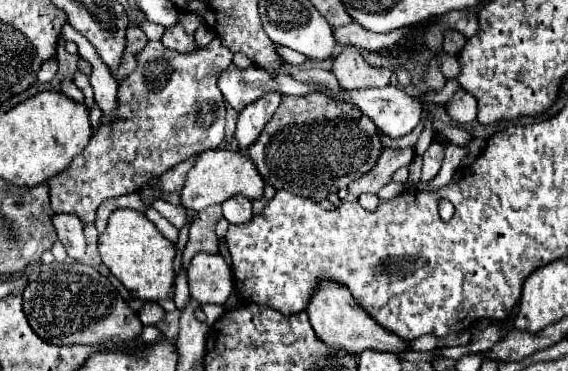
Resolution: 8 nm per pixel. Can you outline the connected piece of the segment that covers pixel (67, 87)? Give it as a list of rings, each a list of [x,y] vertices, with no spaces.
[[[62,82],[60,90],[62,90],[68,98],[72,98],[74,102],[78,102],[78,104],[82,104],[82,102],[84,102],[84,94],[74,86],[74,82]]]

